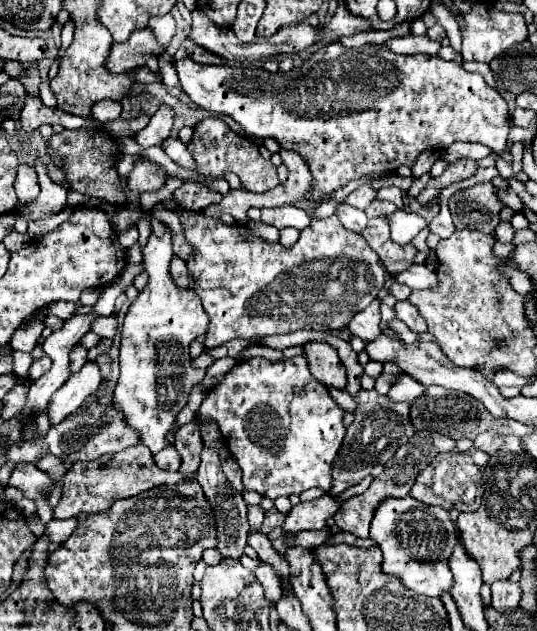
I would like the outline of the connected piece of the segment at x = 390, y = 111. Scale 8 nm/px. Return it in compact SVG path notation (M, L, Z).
M329 44L289 74L251 70L251 76L247 76L245 68L203 66L191 58L173 62L173 68L177 70L181 90L197 106L215 114L231 116L249 136L277 138L281 148L295 150L307 162L313 174L313 186L305 194L305 200L313 202L307 208L311 212L349 180L395 172L403 164L413 166L423 150L443 150L453 142L481 142L501 154L503 160L511 162L511 154L505 152L507 134L511 130L507 120L507 102L483 80L483 76L469 74L457 62L439 56L401 56L371 46L355 50L343 46L343 62L335 58L337 50Z

